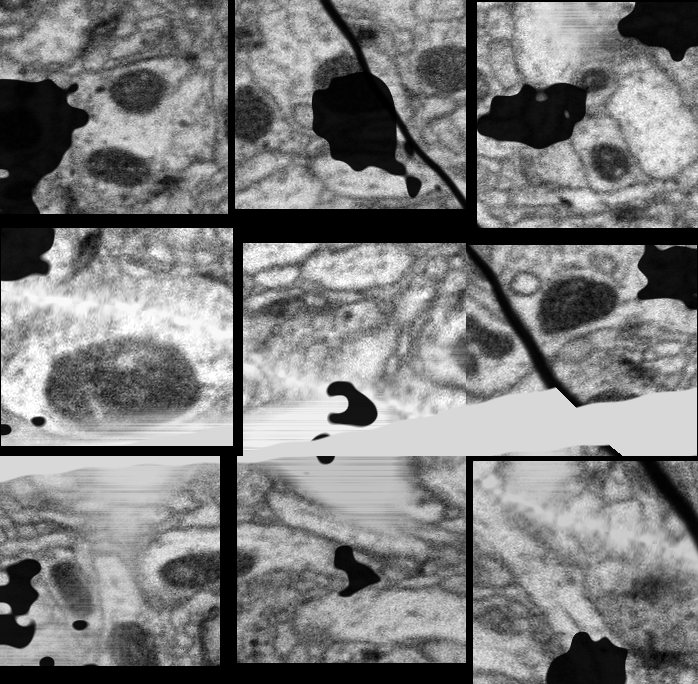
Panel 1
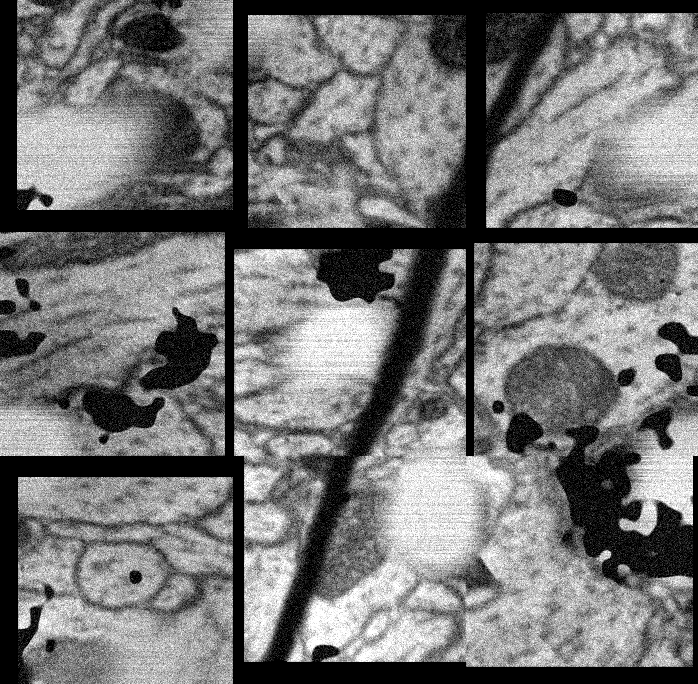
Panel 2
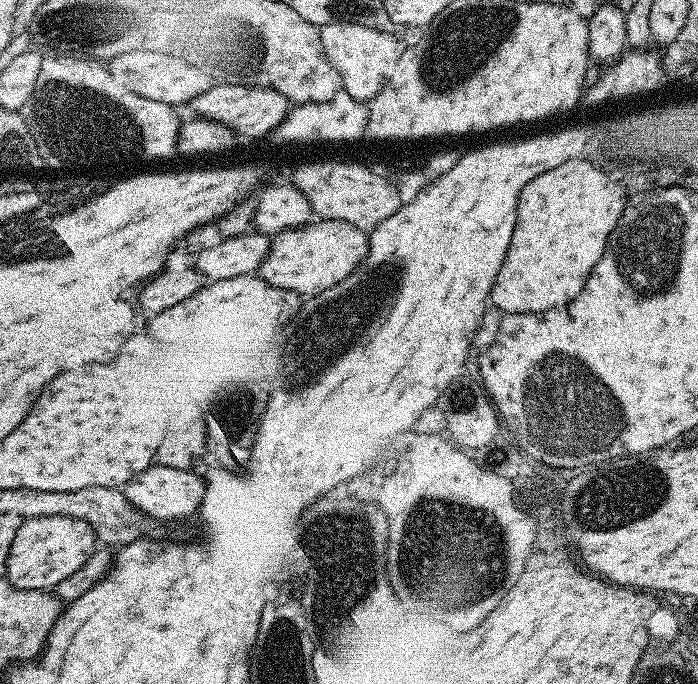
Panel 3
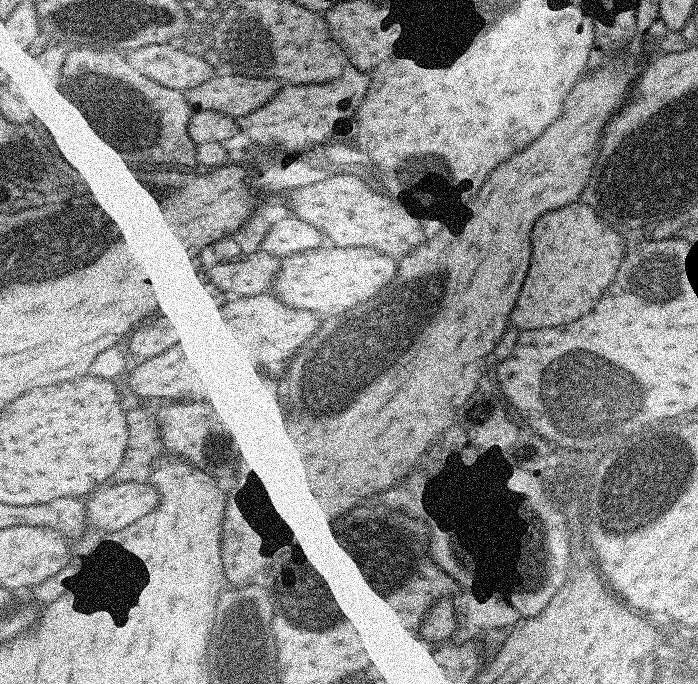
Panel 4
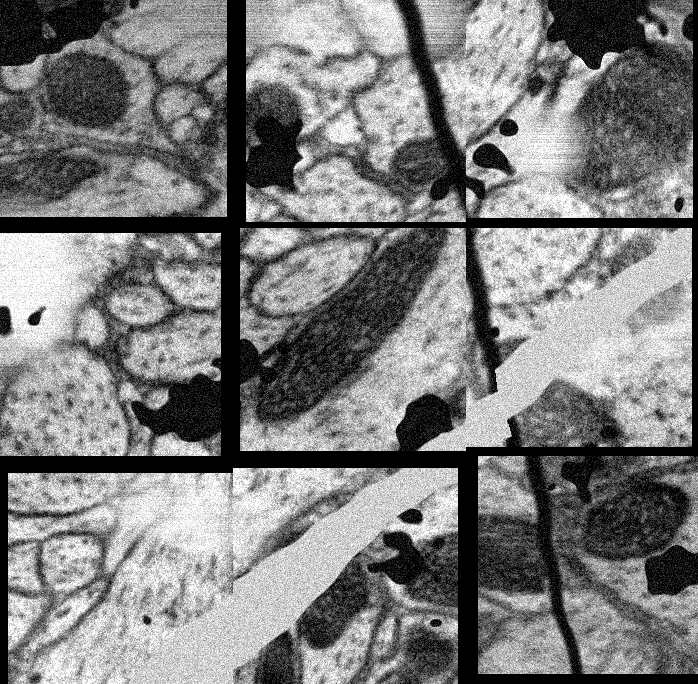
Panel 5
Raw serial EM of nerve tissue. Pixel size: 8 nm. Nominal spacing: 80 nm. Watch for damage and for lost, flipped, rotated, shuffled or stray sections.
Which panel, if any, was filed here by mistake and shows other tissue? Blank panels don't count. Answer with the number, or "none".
1

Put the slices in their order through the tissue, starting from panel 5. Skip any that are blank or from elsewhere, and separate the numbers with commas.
5, 4, 3, 2

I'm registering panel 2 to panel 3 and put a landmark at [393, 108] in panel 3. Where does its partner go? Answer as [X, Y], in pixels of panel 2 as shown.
[400, 87]

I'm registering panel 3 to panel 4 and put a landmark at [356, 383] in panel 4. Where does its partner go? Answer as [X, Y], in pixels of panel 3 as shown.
[326, 366]

